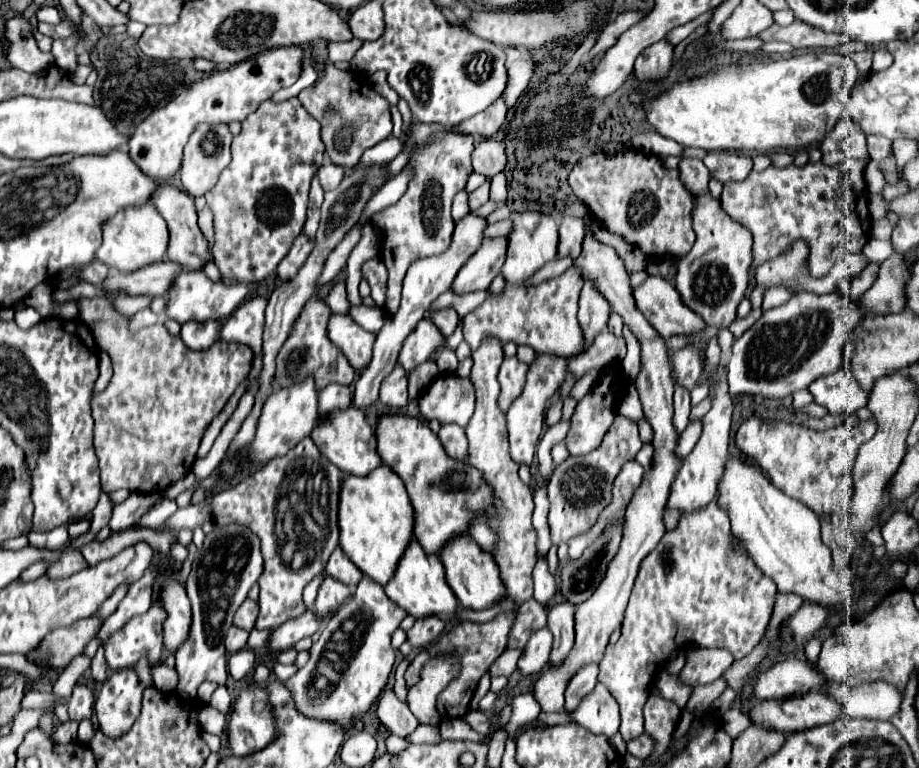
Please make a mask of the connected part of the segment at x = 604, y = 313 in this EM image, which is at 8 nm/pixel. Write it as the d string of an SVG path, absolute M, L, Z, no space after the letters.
M584 283L584 289L580 293L578 323L582 327L588 347L594 341L594 337L606 327L608 317L610 317L610 303L606 303L606 299L598 293L598 289L592 283Z

